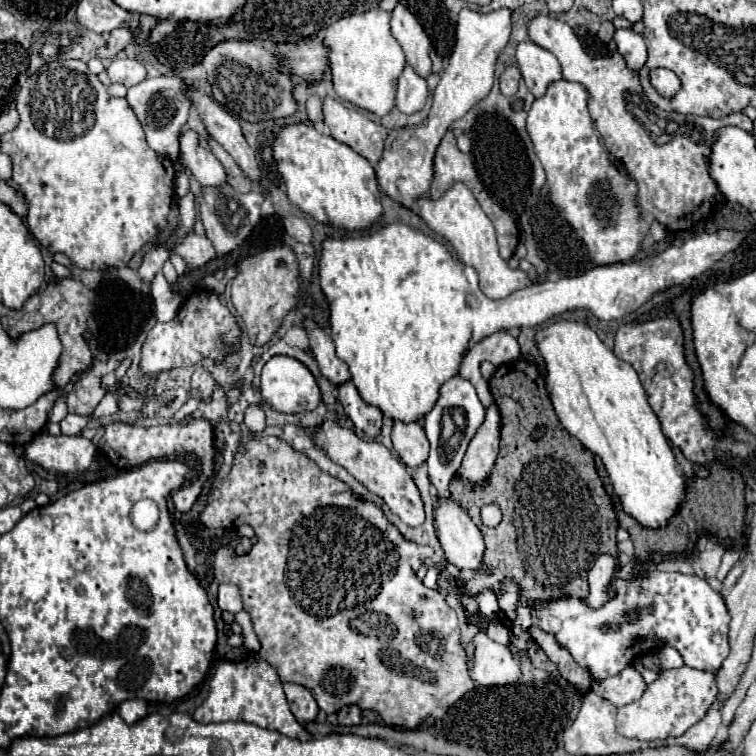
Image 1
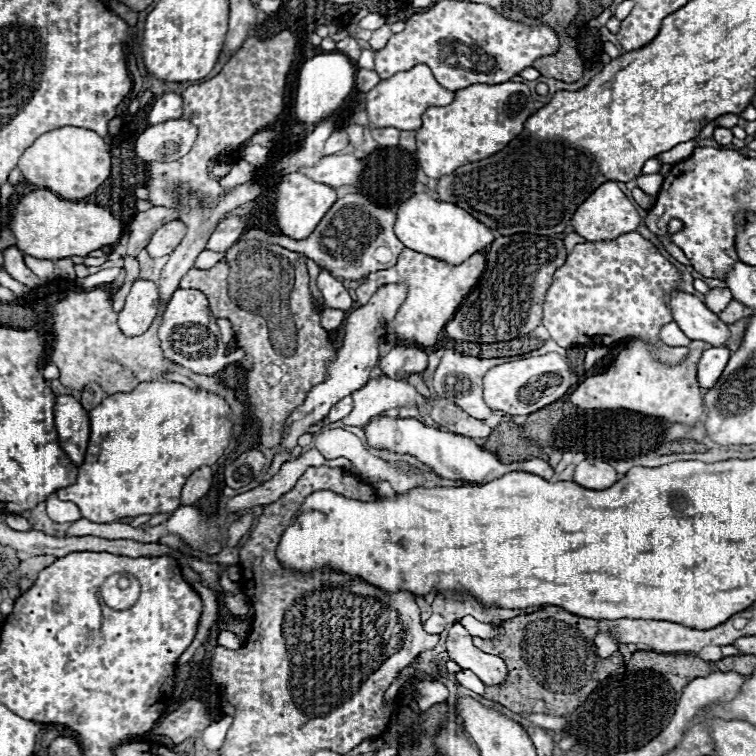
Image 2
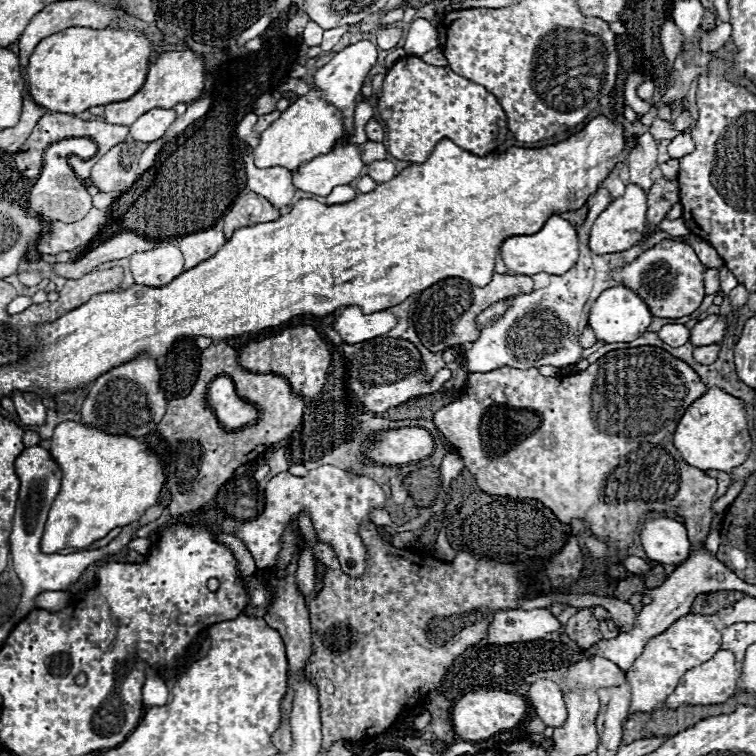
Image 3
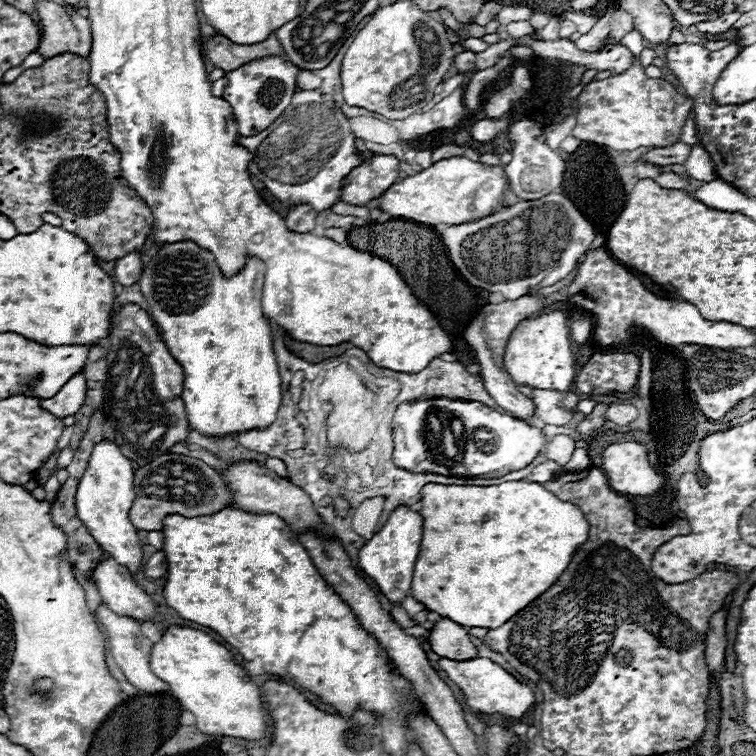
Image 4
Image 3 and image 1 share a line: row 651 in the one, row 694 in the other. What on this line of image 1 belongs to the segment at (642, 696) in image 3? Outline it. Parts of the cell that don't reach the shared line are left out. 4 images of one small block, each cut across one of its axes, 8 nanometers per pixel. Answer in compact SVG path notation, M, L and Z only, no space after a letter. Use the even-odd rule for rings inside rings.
M682 666L676 670L664 670L660 678L662 680L656 680L646 688L644 698L618 708L616 728L622 736L636 740L662 740L670 736L682 736L690 730L690 726L700 722L716 702L718 686L716 676L710 672Z

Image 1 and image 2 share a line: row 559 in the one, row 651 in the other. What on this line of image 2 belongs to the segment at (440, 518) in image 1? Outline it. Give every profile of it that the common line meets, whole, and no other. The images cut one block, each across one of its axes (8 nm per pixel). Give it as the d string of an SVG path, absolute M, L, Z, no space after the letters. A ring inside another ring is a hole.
M458 622L448 630L446 652L450 660L454 660L462 670L472 670L484 684L502 684L508 676L504 660L478 650L472 644L472 636Z

